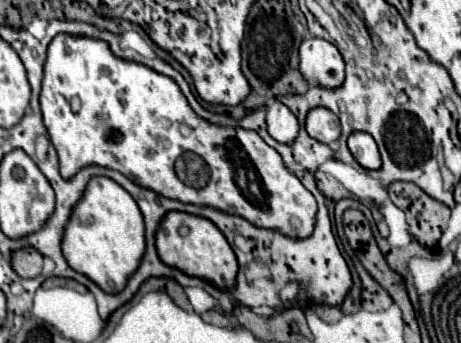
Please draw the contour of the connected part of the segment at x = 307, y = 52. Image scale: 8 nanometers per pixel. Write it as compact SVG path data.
M307 37L299 47L301 73L307 81L317 81L323 87L339 87L345 75L345 63L339 49L321 39Z

